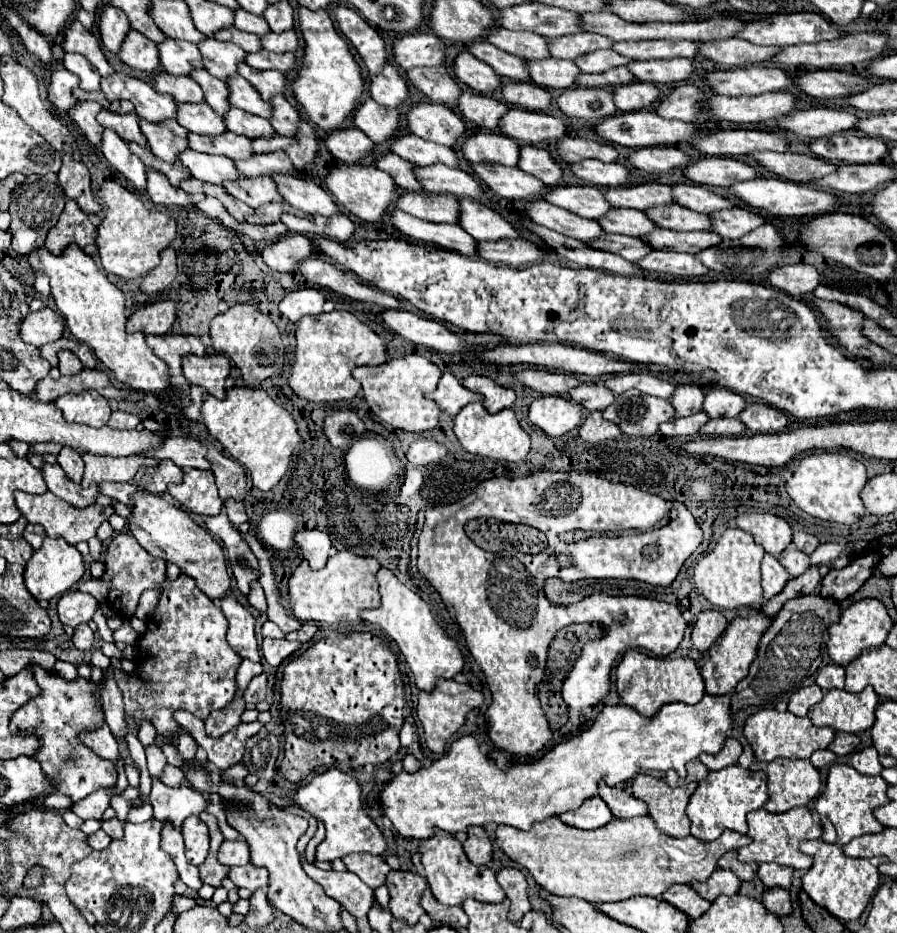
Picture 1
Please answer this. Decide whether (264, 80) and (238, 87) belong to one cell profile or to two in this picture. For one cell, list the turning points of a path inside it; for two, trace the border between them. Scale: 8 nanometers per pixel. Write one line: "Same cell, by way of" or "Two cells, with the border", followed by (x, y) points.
Two cells, with the border (237, 74), (243, 77), (243, 79), (247, 79), (251, 83), (252, 88), (255, 88), (256, 92), (259, 92), (259, 95), (269, 103)

